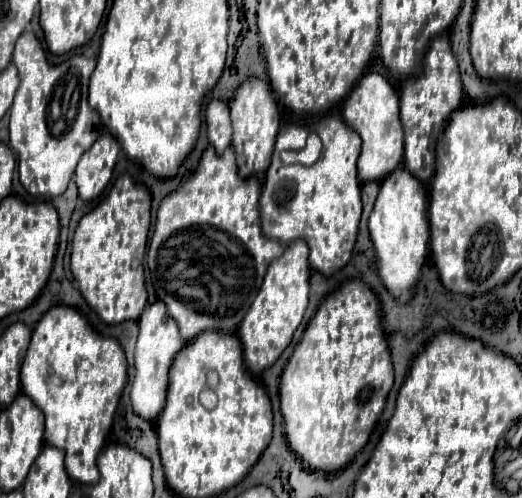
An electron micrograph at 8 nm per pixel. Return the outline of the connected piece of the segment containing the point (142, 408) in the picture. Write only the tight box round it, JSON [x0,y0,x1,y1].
[130,300,184,420]

